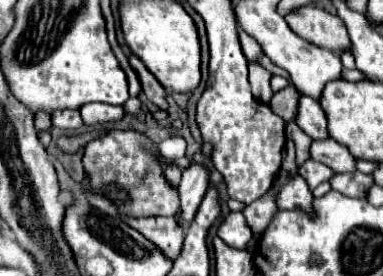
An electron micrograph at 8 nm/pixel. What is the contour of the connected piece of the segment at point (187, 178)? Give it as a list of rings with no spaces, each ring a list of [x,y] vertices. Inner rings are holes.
[[[193,163],[189,165],[189,169],[183,171],[183,179],[179,183],[179,201],[181,201],[181,213],[177,223],[181,227],[187,227],[191,223],[191,219],[195,217],[199,203],[207,191],[207,183],[209,183],[209,173],[205,167]]]

